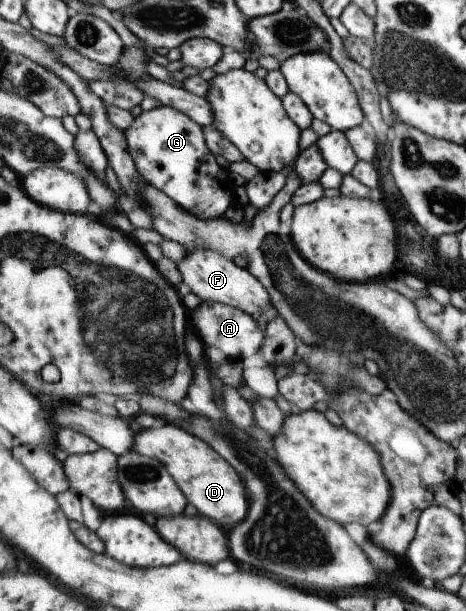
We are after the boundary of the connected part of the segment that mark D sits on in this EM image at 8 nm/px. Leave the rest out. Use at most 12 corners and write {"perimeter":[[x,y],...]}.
{"perimeter":[[174,423],[137,433],[198,514],[220,526],[248,516],[240,474]]}

